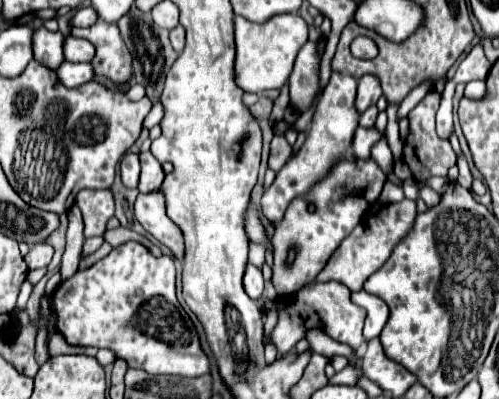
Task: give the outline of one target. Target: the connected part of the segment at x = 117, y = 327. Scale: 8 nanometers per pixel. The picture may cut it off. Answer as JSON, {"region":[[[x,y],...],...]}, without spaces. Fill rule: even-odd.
{"region":[[[139,242],[121,244],[91,268],[77,270],[69,280],[63,280],[53,292],[53,314],[57,320],[57,332],[65,338],[65,342],[71,346],[95,346],[113,350],[115,356],[125,360],[129,368],[139,368],[149,374],[179,376],[201,376],[209,372],[209,360],[199,346],[199,336],[193,328],[193,322],[175,296],[173,258],[155,258]]]}

